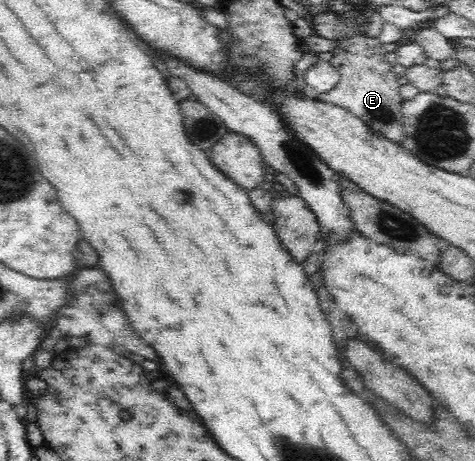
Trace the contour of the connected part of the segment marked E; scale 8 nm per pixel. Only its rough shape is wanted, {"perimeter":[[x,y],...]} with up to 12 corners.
{"perimeter":[[377,37],[338,40],[340,80],[315,99],[402,145],[399,76]]}

